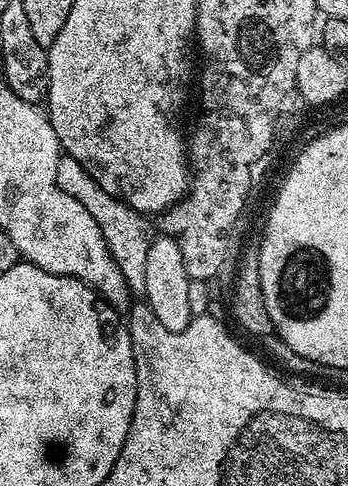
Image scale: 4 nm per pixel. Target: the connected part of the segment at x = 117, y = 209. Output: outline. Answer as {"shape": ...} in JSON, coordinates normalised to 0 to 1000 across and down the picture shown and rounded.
{"shape":[[[193,321],[175,323],[167,337],[167,387],[213,403],[213,412],[224,412],[224,420],[236,420],[247,436],[270,444],[270,453],[282,453],[282,469],[293,469],[293,486],[319,494],[322,525],[351,568],[368,578],[371,597],[382,607],[411,609],[420,601],[420,531],[428,500],[417,492],[428,488],[428,451],[394,432],[376,432],[362,418],[316,403],[293,387],[282,387],[276,372],[256,362],[253,348],[224,337],[224,329]]]}

